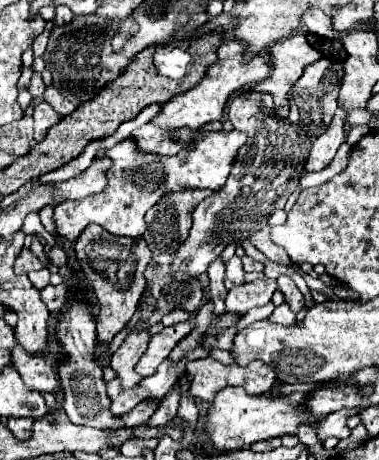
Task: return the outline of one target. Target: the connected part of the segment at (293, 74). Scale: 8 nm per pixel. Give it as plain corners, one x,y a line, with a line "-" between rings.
293,34
289,38
283,38
281,42
273,44
269,48
273,72
269,78
261,80
255,84
253,90
257,92
269,92
275,98
275,110
281,118
289,114
289,104
287,104
287,92
289,88
301,78
303,70
317,62
321,58
321,52
315,50
305,34

